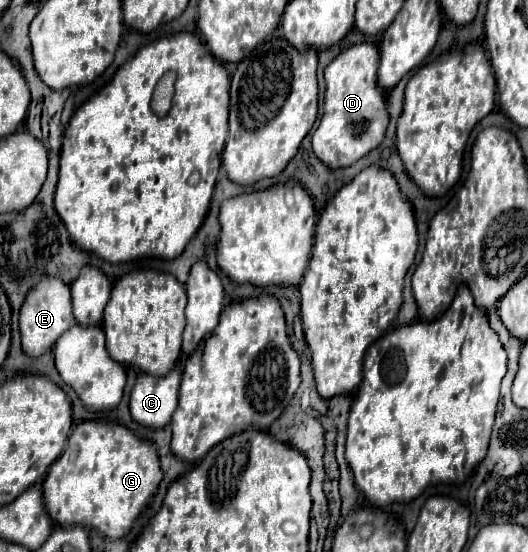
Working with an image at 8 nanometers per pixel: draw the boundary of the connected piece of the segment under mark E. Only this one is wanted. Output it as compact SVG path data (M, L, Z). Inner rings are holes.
M43 276L35 288L27 294L27 300L23 300L21 316L19 316L19 328L21 328L21 342L23 342L23 352L27 356L41 356L49 348L55 346L57 338L69 330L75 324L73 318L73 308L71 308L71 292L69 286L63 284L57 276Z

